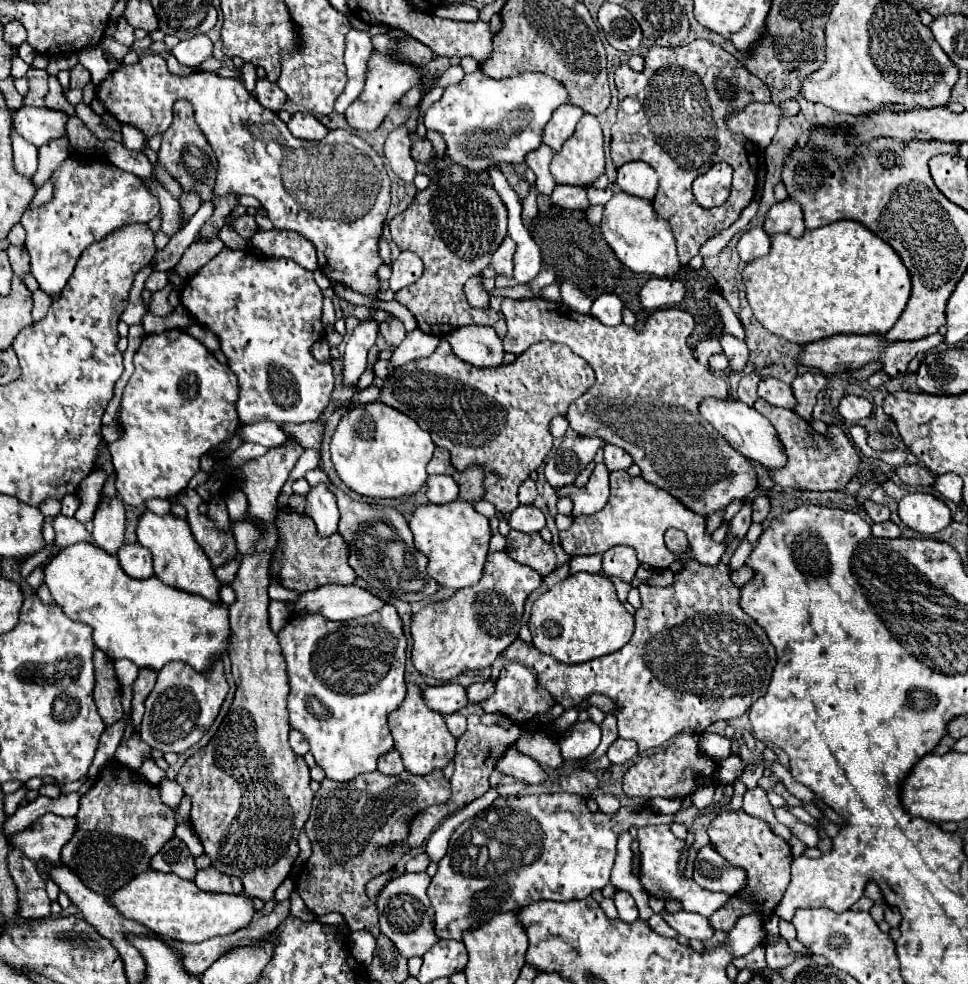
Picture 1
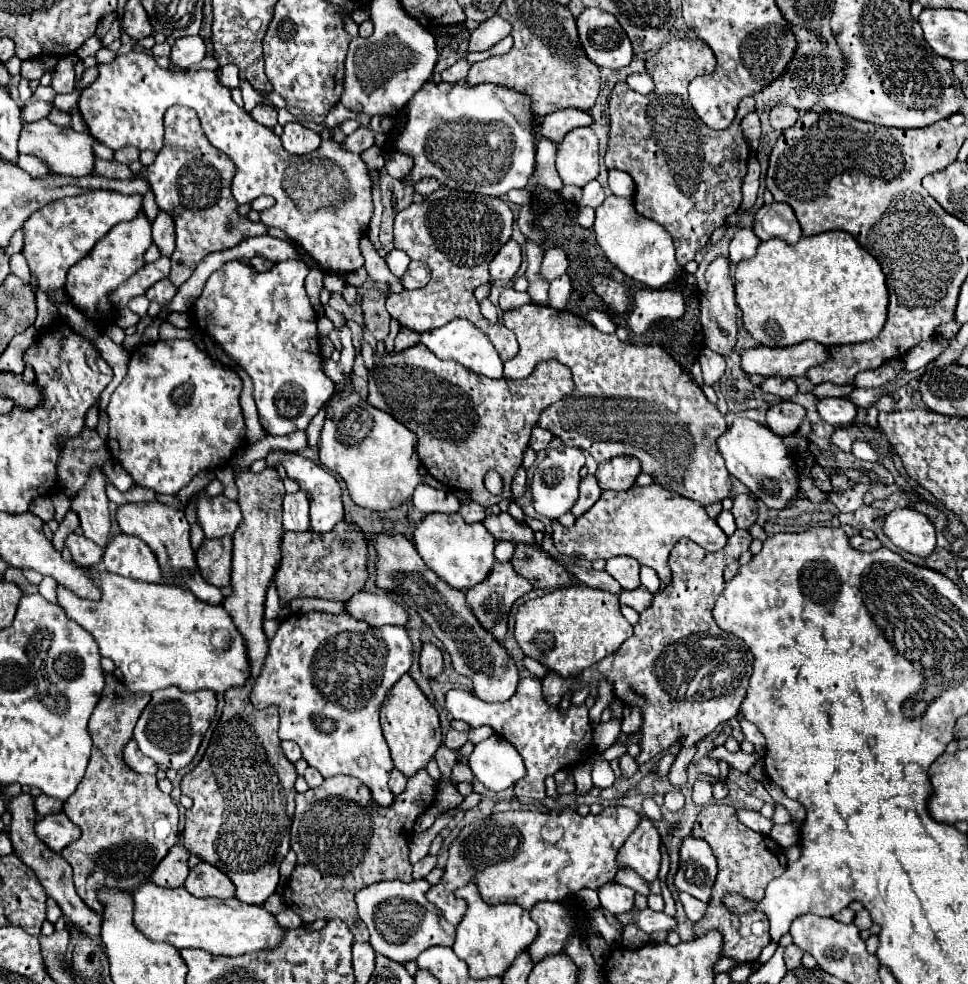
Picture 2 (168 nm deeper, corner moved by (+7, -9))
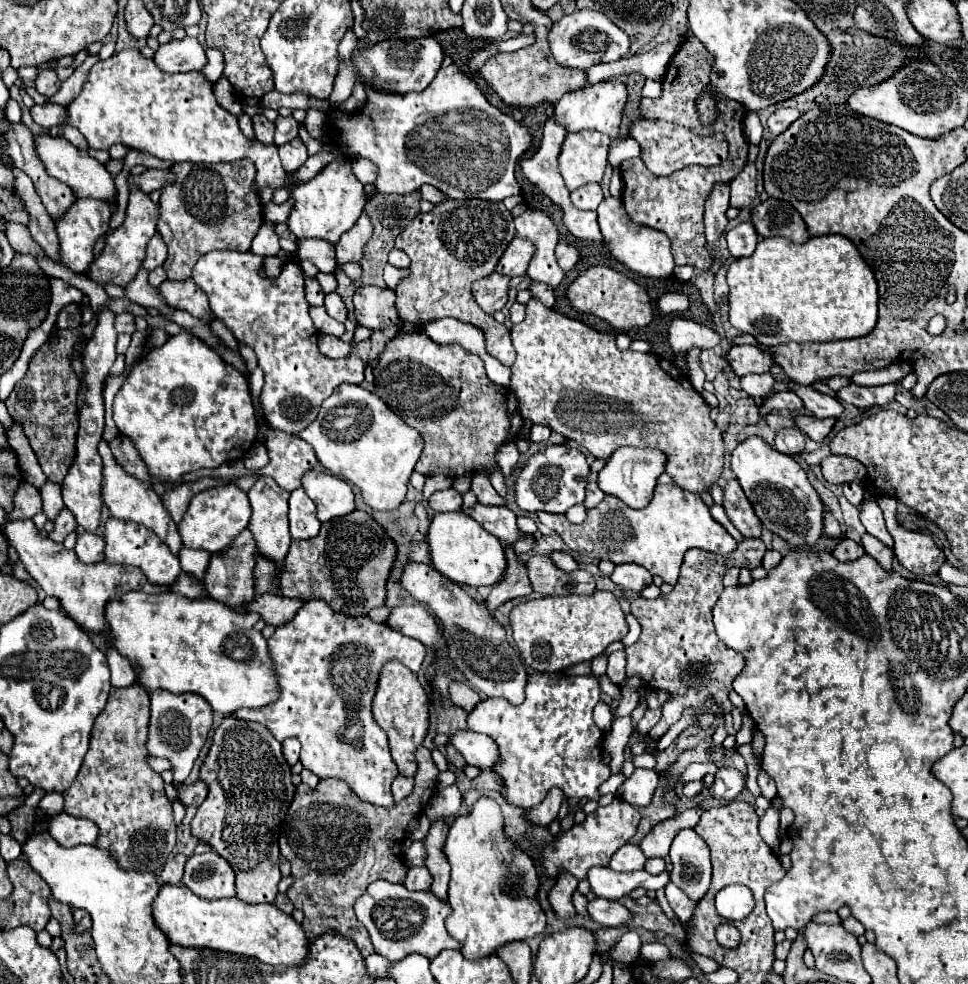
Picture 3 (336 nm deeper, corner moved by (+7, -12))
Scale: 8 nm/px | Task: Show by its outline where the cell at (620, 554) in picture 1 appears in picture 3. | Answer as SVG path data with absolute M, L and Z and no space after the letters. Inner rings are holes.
M623 563L623 565L615 567L611 581L623 589L641 591L643 587L651 585L651 573L637 563Z

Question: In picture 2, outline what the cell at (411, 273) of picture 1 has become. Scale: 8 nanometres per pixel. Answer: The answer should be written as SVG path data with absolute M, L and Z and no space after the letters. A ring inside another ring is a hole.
M393 248L389 254L387 254L387 266L389 266L389 270L397 276L397 278L401 278L405 272L407 272L407 266L409 266L409 256L403 252L403 250L397 250L397 248Z

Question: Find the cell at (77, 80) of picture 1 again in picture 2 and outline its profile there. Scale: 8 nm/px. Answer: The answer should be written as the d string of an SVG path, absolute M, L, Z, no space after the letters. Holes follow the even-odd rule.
M65 56L59 60L57 68L53 70L53 80L51 80L51 88L57 92L57 94L67 94L67 92L73 92L75 88L75 70L73 70L73 64L79 60L79 56Z

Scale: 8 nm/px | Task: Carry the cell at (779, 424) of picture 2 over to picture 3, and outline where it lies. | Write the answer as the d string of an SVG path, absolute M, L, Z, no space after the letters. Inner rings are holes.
M797 415L795 419L795 425L807 435L807 437L811 437L813 441L823 441L827 435L829 435L829 431L831 431L831 427L833 427L833 419L815 419L815 417L807 417L807 415Z

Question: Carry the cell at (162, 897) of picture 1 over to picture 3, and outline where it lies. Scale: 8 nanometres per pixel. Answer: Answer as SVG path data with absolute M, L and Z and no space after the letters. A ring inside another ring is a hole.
M163 885L157 893L157 897L153 899L153 919L155 919L155 925L159 925L161 933L167 937L167 941L173 945L247 955L247 957L255 957L267 965L299 965L307 957L309 941L307 941L301 925L295 923L291 915L279 911L273 903L249 905L249 903L239 901L237 897L207 901L207 899L199 899L197 895L193 895L185 885Z

